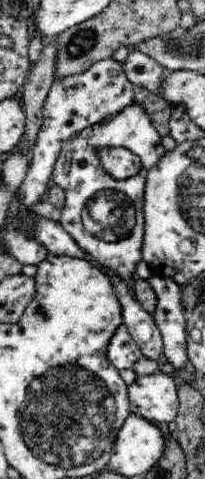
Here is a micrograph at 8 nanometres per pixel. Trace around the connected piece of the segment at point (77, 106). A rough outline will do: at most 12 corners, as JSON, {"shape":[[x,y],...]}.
{"shape":[[123,62],[54,79],[17,198],[51,185],[64,141],[134,103]]}

